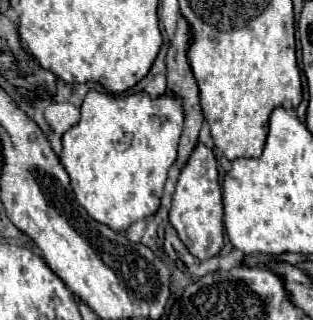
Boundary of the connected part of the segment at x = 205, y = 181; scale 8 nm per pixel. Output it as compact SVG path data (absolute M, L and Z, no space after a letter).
M197 142L193 154L187 164L181 168L181 174L175 184L175 194L169 210L169 220L177 230L181 242L189 248L189 252L201 260L207 260L219 254L223 246L223 192L219 186L217 160L209 146Z

